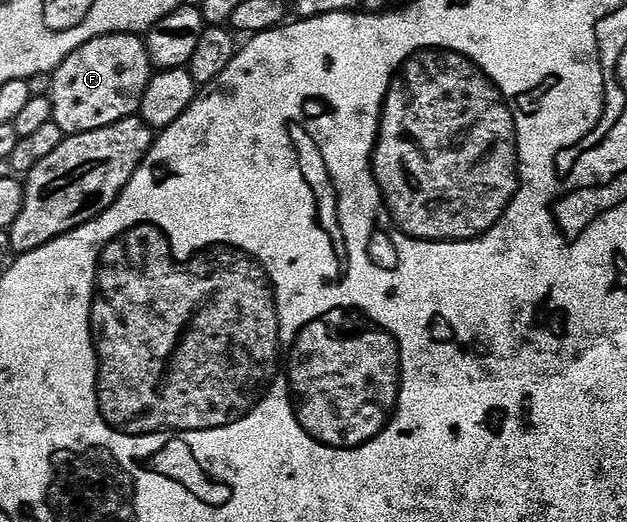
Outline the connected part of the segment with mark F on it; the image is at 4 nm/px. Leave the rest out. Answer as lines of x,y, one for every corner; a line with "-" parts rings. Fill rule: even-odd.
106,34
94,38
75,50
53,71
49,97
53,104
52,122
56,122
65,136
84,134
97,128
117,124
121,120
138,115
146,88
153,77
151,57
147,55
147,43
138,34

